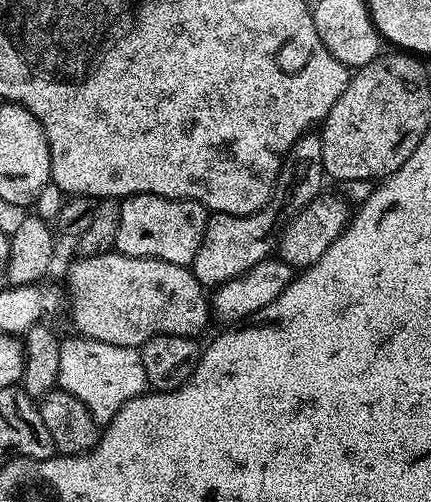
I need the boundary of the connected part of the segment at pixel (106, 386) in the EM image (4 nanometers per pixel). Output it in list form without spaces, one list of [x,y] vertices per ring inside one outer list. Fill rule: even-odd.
[[[79,336],[62,341],[57,378],[58,387],[80,400],[100,426],[110,424],[127,402],[144,395],[149,388],[139,348],[109,346],[109,342],[97,342]]]

